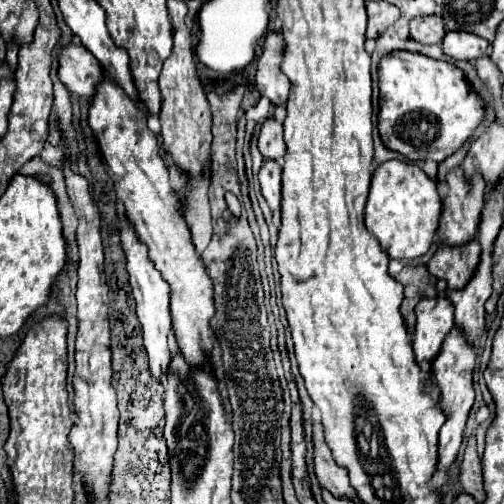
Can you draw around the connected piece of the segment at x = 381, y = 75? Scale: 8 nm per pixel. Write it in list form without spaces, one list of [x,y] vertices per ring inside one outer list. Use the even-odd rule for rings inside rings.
[[[392,52],[384,56],[378,64],[378,86],[380,86],[380,100],[378,100],[378,132],[386,148],[400,152],[408,160],[434,160],[442,162],[450,154],[454,154],[478,128],[484,118],[482,100],[476,92],[470,90],[464,74],[450,62],[440,62],[416,52]]]

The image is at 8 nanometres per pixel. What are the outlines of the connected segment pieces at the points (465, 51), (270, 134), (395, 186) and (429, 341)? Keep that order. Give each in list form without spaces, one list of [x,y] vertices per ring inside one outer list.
[[[446,32],[442,38],[442,50],[454,60],[474,62],[476,58],[486,56],[488,46],[486,40],[468,32]]]
[[[266,118],[258,136],[258,148],[264,158],[282,162],[282,156],[286,152],[284,138],[282,138],[282,124],[276,118]]]
[[[402,160],[382,162],[370,182],[370,194],[366,200],[364,222],[370,234],[380,240],[382,250],[396,260],[412,260],[424,256],[434,240],[442,210],[442,198],[436,192],[436,184],[416,166]]]
[[[436,296],[424,298],[416,304],[416,330],[414,330],[414,354],[418,362],[434,360],[448,332],[454,326],[454,306],[450,300]]]

